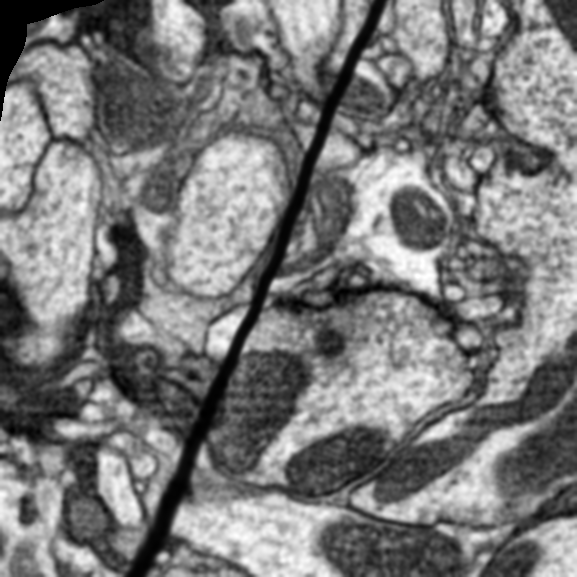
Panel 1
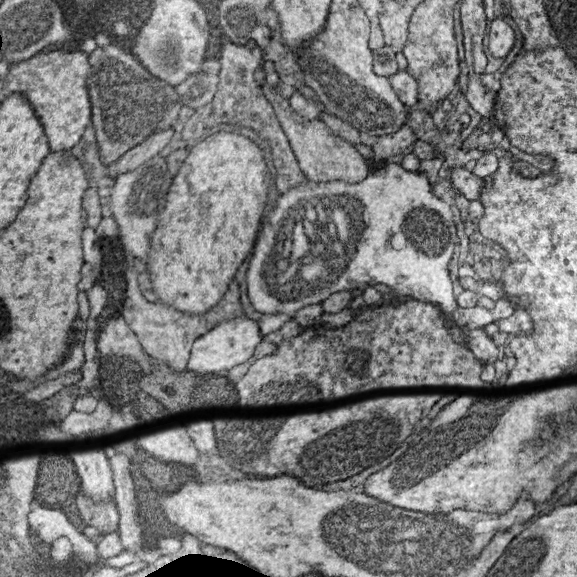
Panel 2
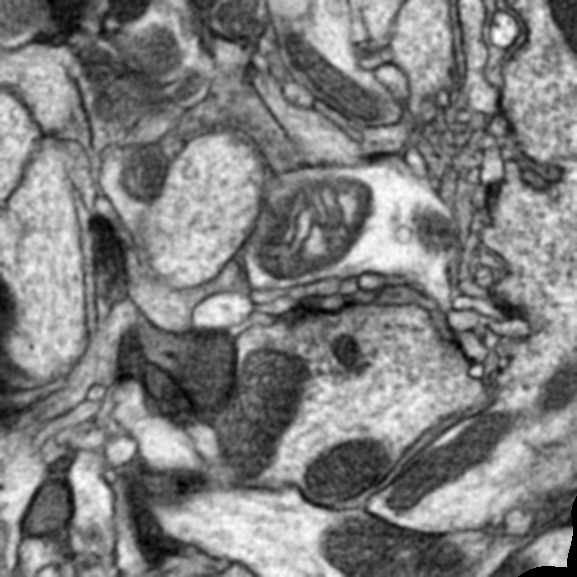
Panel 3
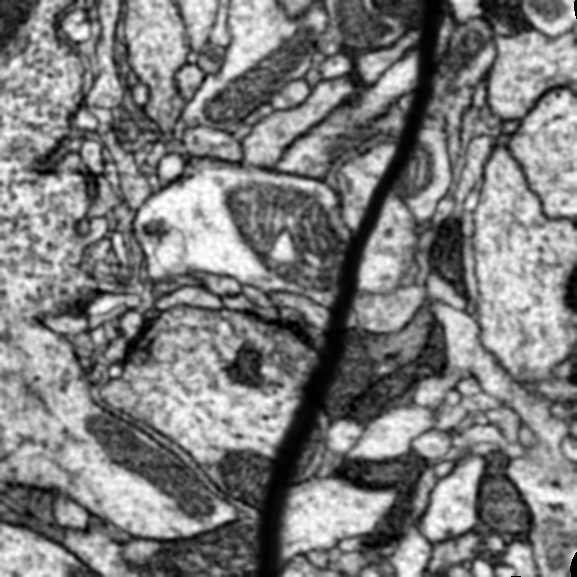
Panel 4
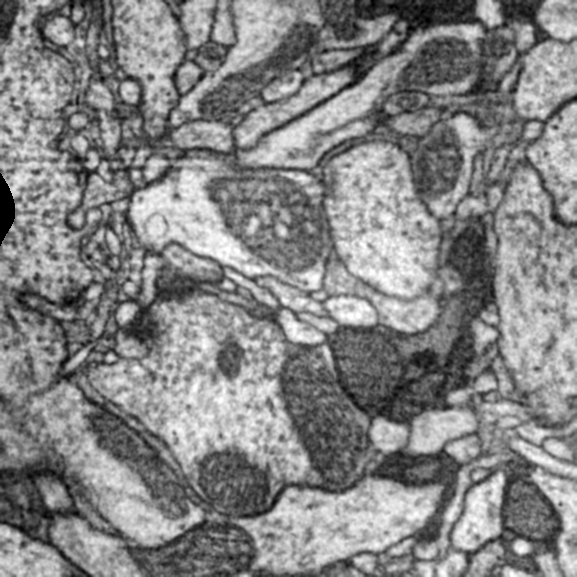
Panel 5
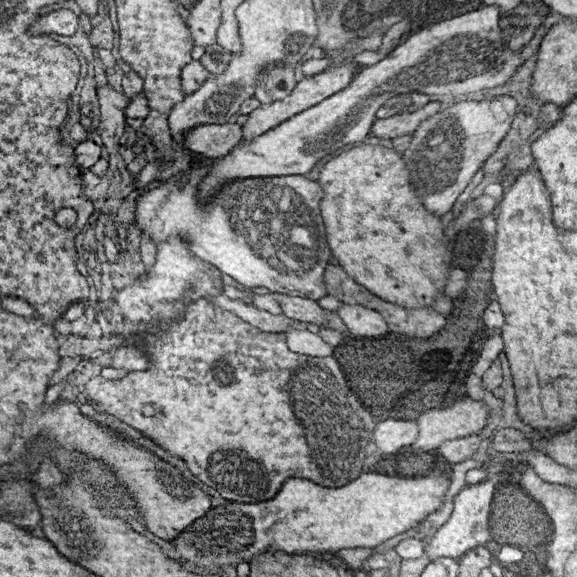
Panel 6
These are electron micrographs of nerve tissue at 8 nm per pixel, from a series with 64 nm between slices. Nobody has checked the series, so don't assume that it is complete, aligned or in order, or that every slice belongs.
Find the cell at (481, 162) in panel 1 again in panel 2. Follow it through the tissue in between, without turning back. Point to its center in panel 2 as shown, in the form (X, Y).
(486, 165)

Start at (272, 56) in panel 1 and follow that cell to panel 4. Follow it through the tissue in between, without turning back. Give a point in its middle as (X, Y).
(357, 24)

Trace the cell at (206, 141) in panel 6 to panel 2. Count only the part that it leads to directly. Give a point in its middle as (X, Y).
(388, 146)

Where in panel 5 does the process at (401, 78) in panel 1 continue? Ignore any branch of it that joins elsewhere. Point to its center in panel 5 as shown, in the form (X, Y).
(188, 74)

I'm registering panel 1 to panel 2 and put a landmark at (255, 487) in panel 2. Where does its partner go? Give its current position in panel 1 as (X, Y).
(246, 498)

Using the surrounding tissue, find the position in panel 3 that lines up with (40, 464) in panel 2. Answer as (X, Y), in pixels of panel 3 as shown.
(35, 494)

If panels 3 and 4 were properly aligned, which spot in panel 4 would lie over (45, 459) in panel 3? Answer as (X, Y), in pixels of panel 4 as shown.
(514, 453)

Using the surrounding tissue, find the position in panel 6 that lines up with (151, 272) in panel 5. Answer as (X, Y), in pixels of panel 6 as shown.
(147, 280)

